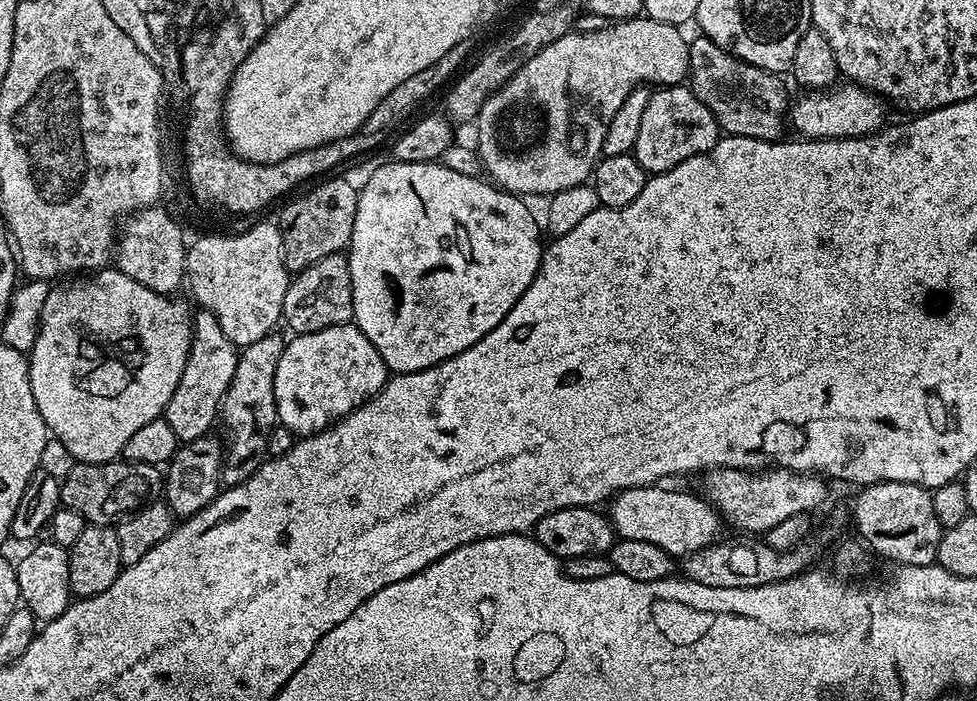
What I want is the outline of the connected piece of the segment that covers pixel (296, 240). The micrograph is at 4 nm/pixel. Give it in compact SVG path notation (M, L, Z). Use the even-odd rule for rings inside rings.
M324 178L309 190L305 196L289 199L280 212L278 227L282 234L282 258L289 273L295 274L322 262L335 252L344 252L352 243L354 234L354 214L358 210L360 197L357 185L348 180Z

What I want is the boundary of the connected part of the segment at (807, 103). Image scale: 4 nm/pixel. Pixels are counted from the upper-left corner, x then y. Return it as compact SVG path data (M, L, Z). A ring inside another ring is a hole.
M841 83L827 90L812 90L801 100L793 99L790 104L790 128L797 137L806 140L841 140L847 136L866 136L885 127L884 108L881 97L858 84Z

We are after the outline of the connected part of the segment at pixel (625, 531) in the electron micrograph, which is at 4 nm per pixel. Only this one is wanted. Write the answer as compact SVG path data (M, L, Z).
M649 486L647 488L627 488L617 492L610 501L610 519L616 535L622 540L641 540L651 542L654 546L662 546L674 558L689 556L694 550L702 550L706 546L716 543L721 535L720 524L722 517L703 495L695 496L692 492L675 492L668 486Z

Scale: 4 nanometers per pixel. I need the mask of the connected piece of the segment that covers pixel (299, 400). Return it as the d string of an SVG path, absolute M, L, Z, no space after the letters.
M355 323L301 332L291 338L293 340L285 343L282 358L278 358L278 370L274 374L274 402L277 421L290 429L293 437L315 436L325 428L331 428L336 421L349 416L355 408L360 408L377 396L390 378L390 370L386 362L382 362L382 354L374 350L374 342L370 342L370 338L366 338L366 334L362 334Z

